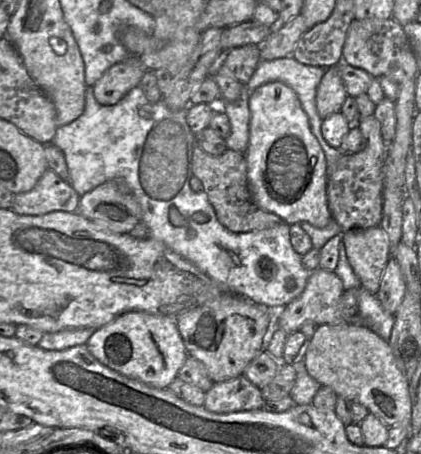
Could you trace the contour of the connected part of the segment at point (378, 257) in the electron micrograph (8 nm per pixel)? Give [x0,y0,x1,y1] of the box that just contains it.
[342,226,391,294]

